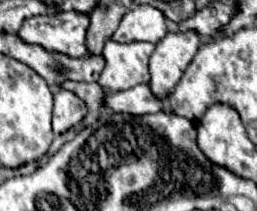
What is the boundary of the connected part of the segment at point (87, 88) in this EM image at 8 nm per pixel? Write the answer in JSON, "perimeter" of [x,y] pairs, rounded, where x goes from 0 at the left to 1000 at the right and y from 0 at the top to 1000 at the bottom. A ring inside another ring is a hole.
{"perimeter":[[[245,384],[233,417],[268,422],[276,441],[292,441],[300,460],[315,460],[339,507],[346,507],[346,536],[339,555],[323,564],[323,592],[354,592],[401,526],[401,498],[393,498],[393,460],[401,460],[401,412],[385,393],[323,393],[323,384]]]}

